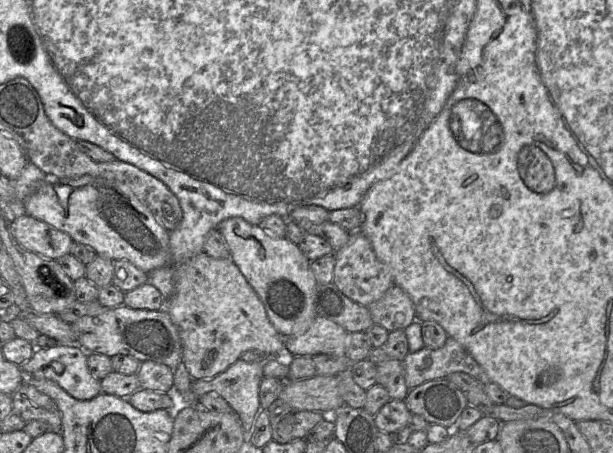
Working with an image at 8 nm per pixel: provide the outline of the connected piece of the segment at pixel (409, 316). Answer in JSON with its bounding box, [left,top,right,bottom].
[367,285,416,332]

